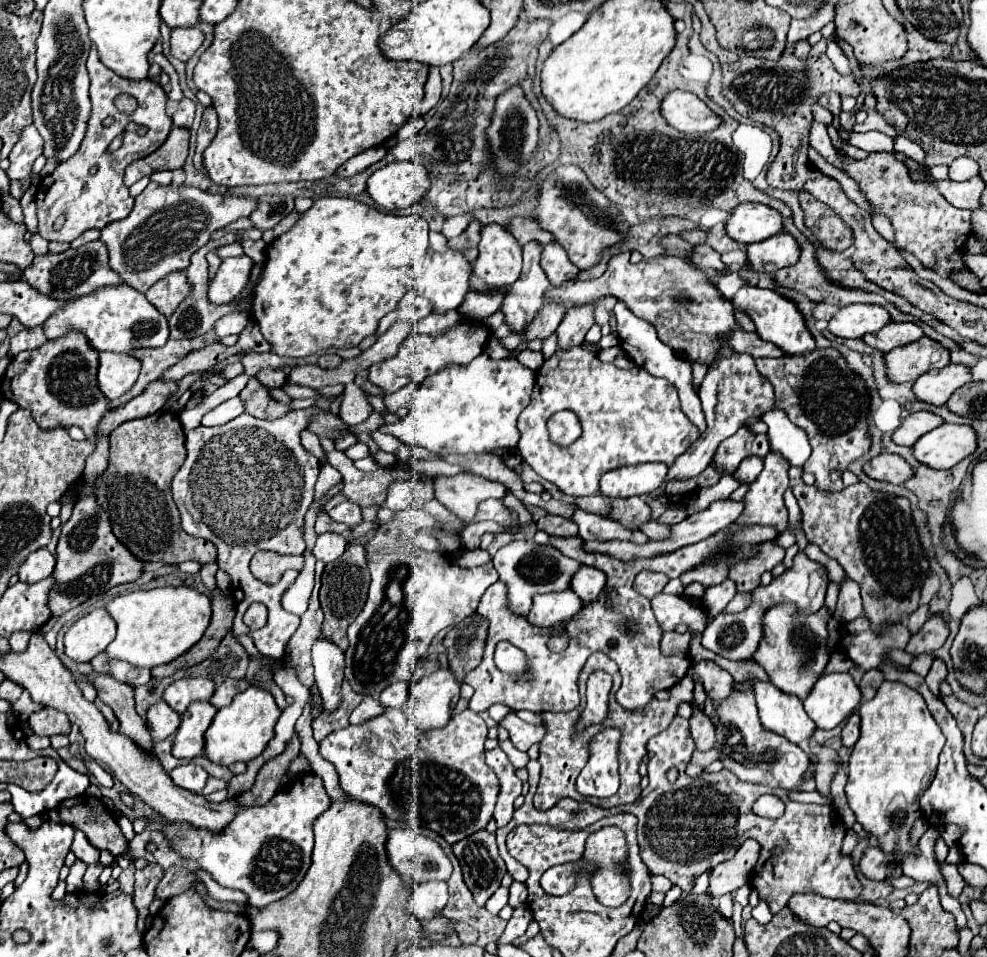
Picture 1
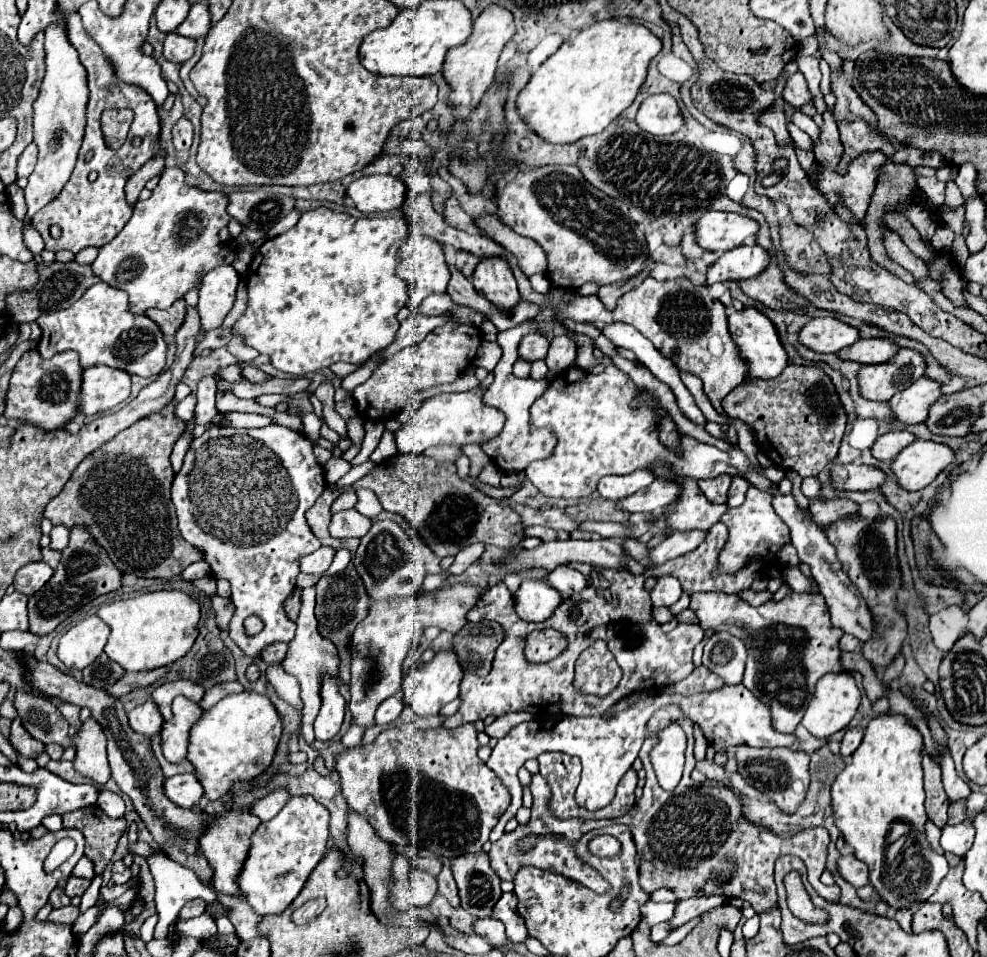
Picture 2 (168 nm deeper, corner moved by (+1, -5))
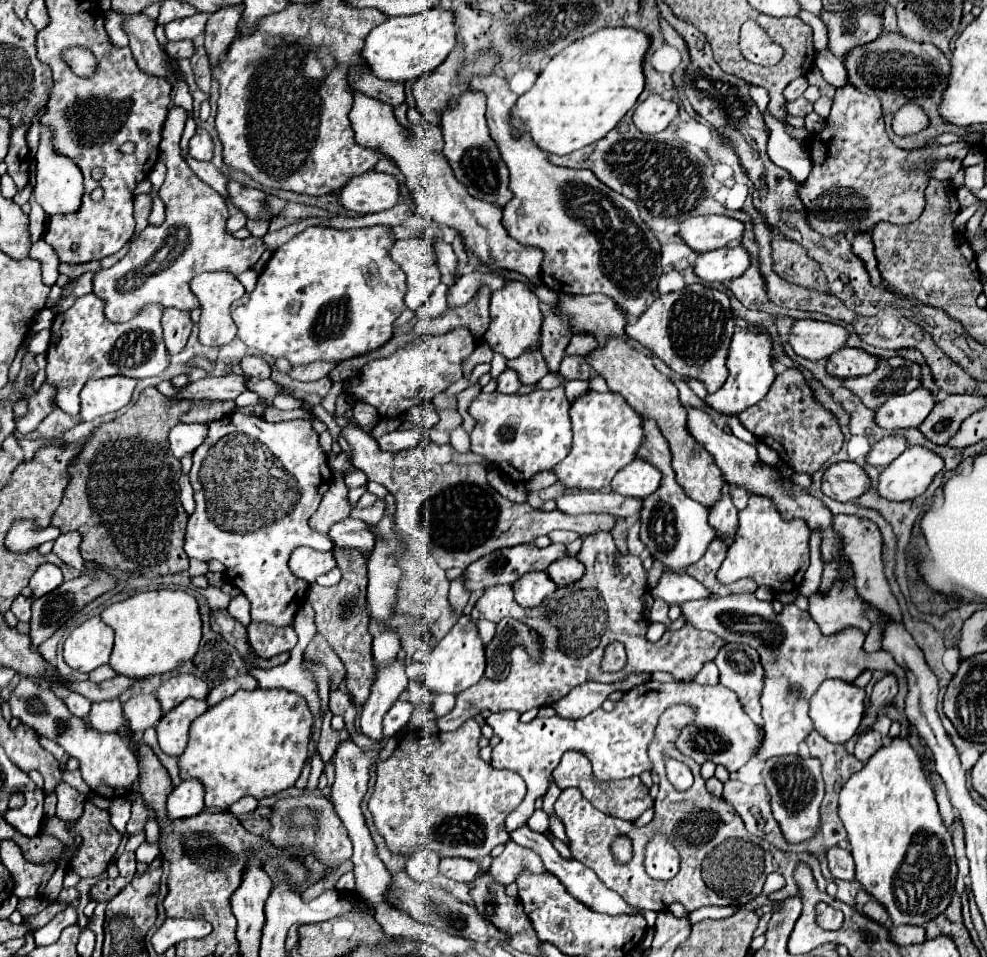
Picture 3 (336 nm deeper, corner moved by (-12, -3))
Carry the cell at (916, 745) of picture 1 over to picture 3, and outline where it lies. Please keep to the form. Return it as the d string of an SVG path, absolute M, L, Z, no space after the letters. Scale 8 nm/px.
M894 737L890 745L880 747L866 765L848 779L839 793L838 815L848 831L850 851L856 861L856 879L886 907L894 925L924 925L948 907L956 881L952 835L942 825L934 789L924 775L918 753L906 737Z

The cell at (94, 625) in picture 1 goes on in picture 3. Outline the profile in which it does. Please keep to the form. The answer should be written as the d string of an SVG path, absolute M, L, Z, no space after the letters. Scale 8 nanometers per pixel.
M92 617L76 627L64 643L64 661L82 673L108 663L112 653L114 633L110 625L104 625L100 617Z

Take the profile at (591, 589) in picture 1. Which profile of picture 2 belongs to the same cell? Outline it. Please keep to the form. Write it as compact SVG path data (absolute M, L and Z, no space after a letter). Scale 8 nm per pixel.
M567 565L557 567L555 571L551 571L551 573L547 575L547 581L549 581L549 585L551 585L553 589L557 589L557 591L561 593L563 599L565 599L565 595L573 595L573 593L583 591L583 587L587 585L587 583L585 583L585 577L583 577L579 571L567 567Z

